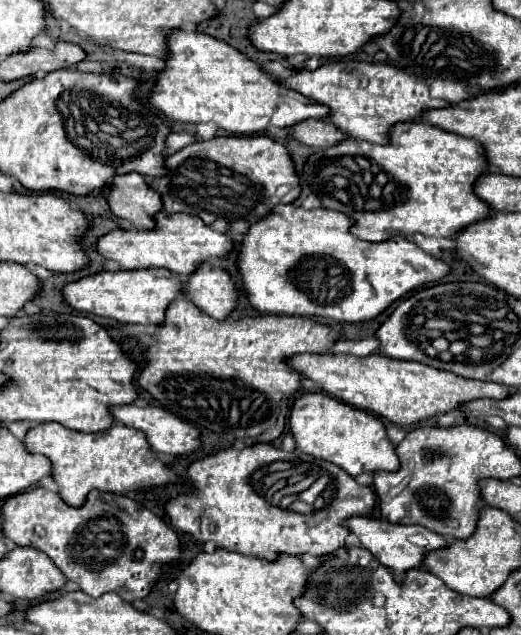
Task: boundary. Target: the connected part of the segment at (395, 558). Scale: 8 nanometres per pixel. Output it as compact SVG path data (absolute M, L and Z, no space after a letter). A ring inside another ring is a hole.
M354 515L354 517L346 519L342 525L350 533L358 535L358 539L362 541L362 547L368 549L382 565L390 567L398 581L402 579L402 573L406 569L414 569L414 567L422 565L422 557L428 551L440 549L446 545L446 539L442 535L424 529L422 525L394 525L386 519L374 519L374 517L362 517L362 515Z

